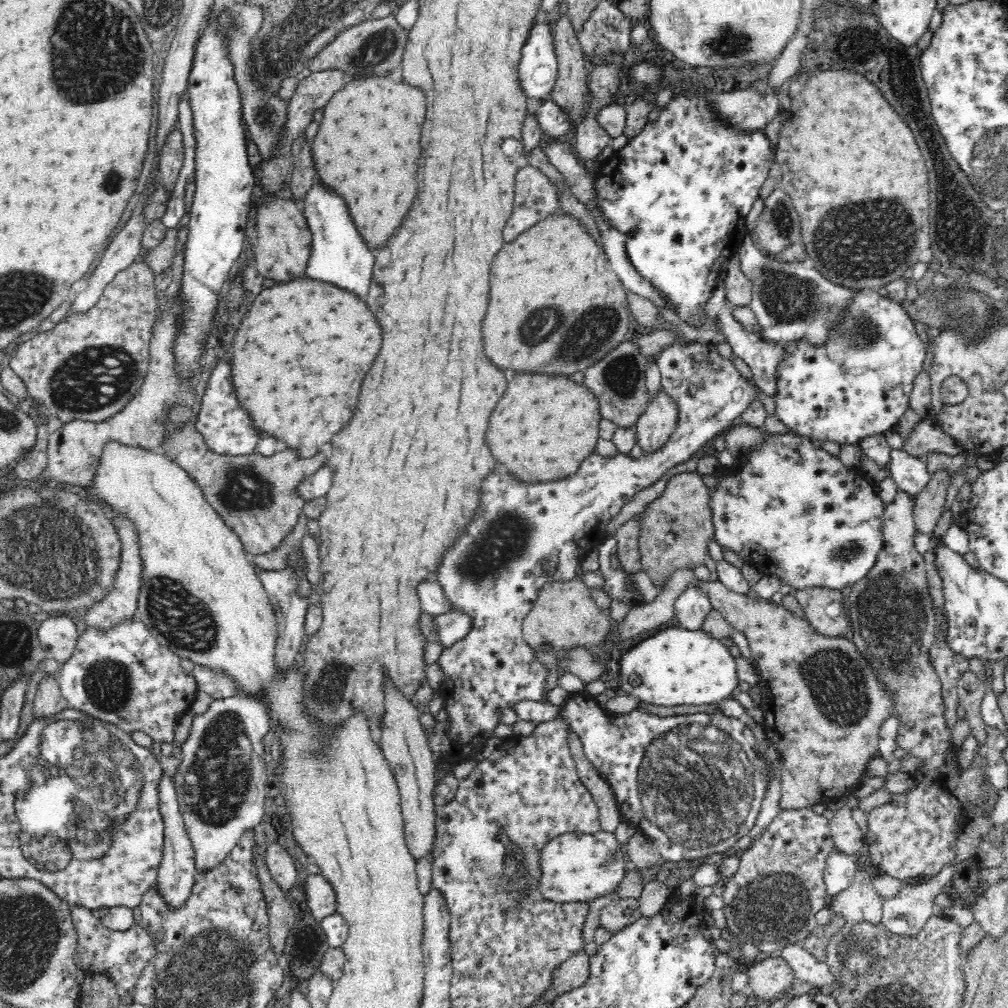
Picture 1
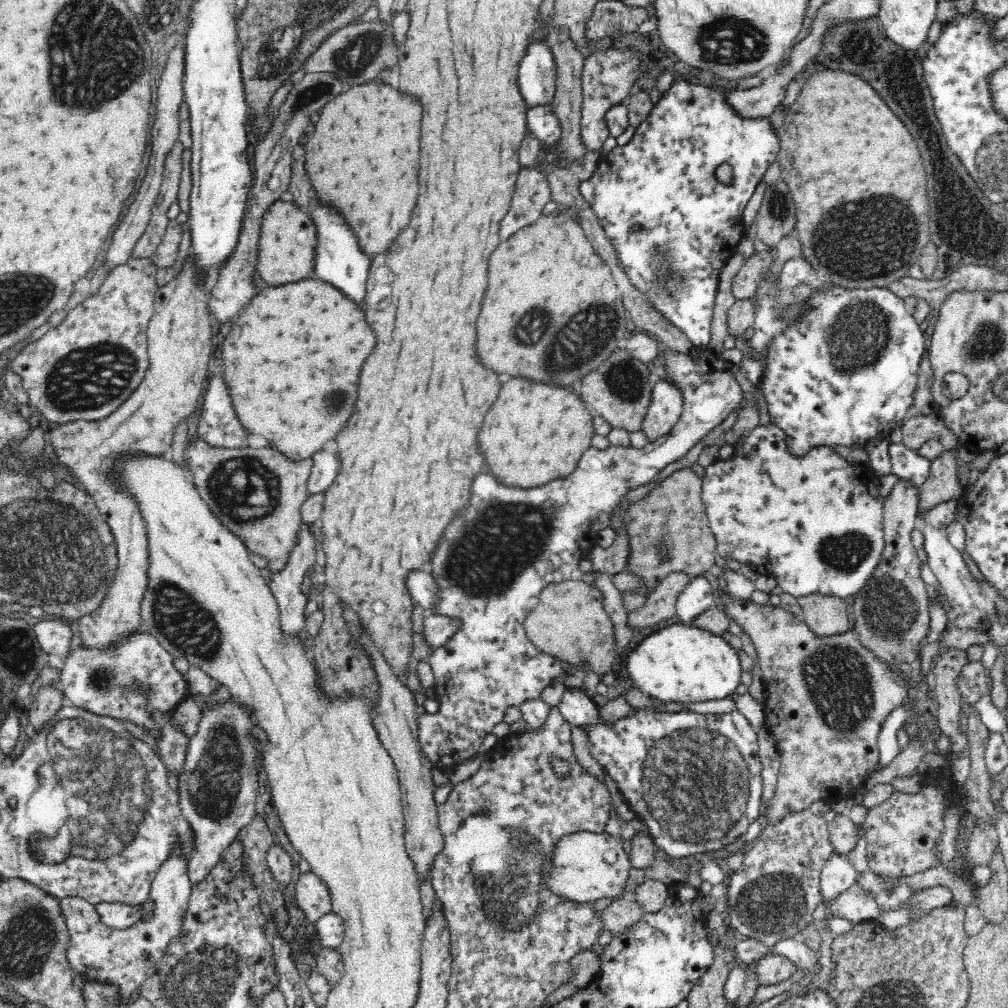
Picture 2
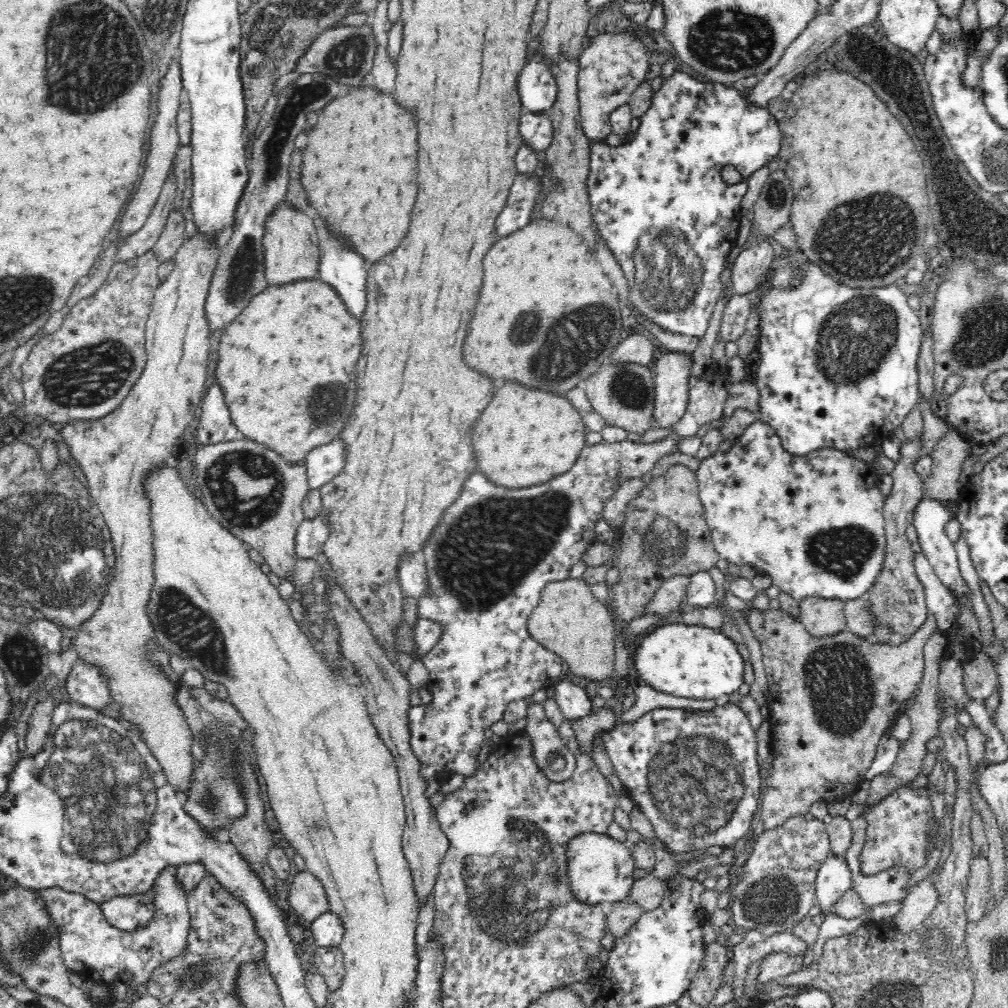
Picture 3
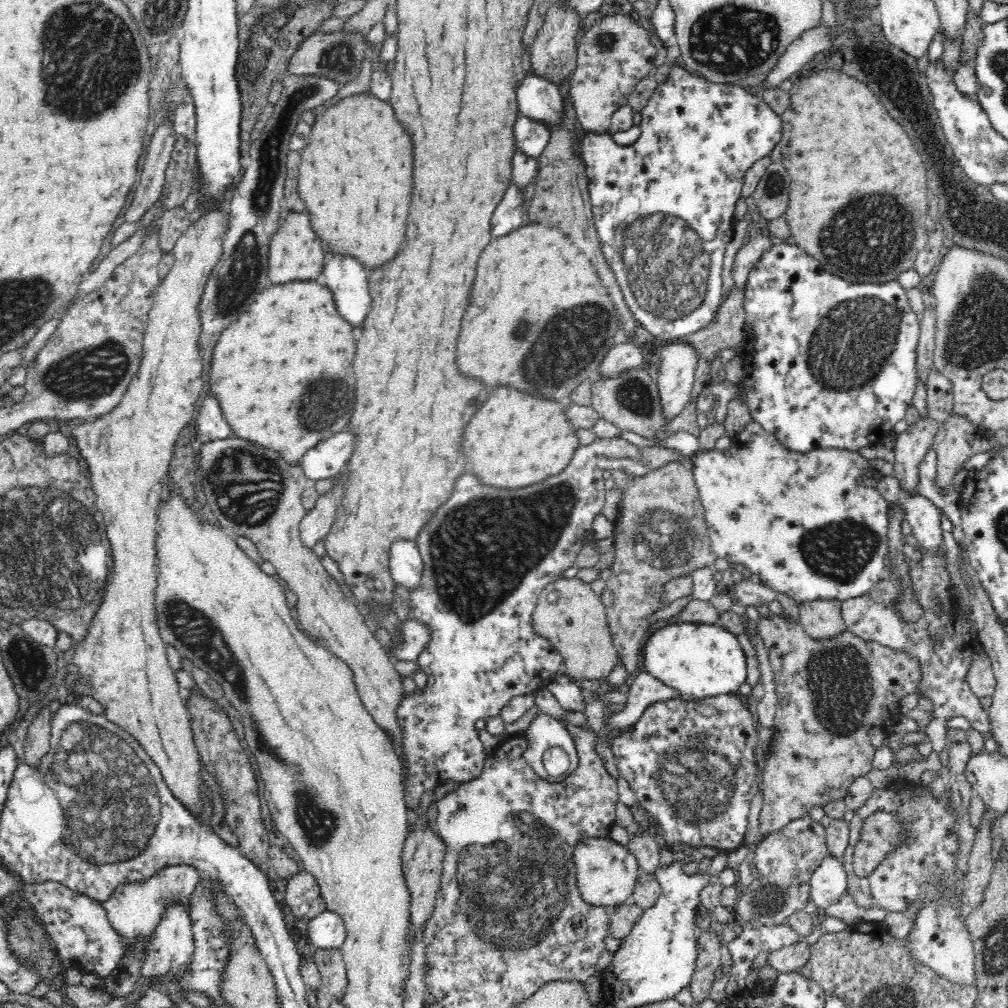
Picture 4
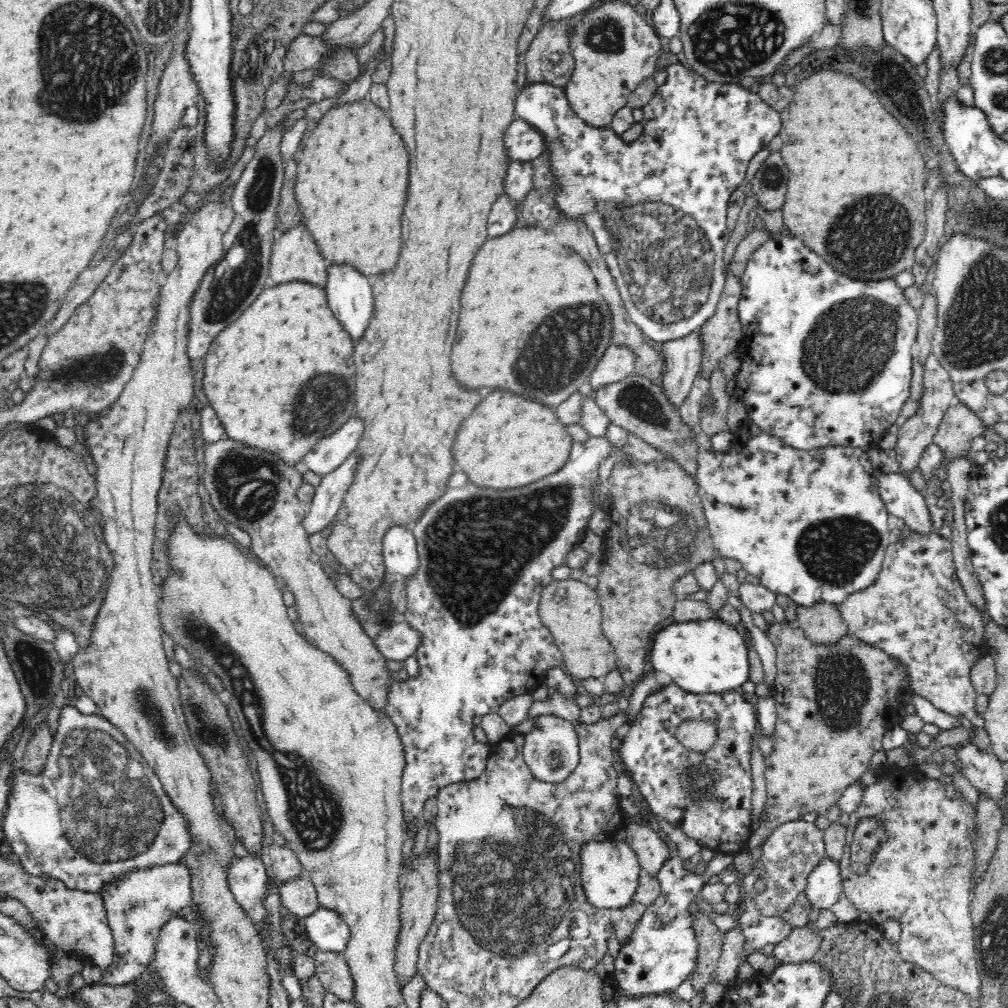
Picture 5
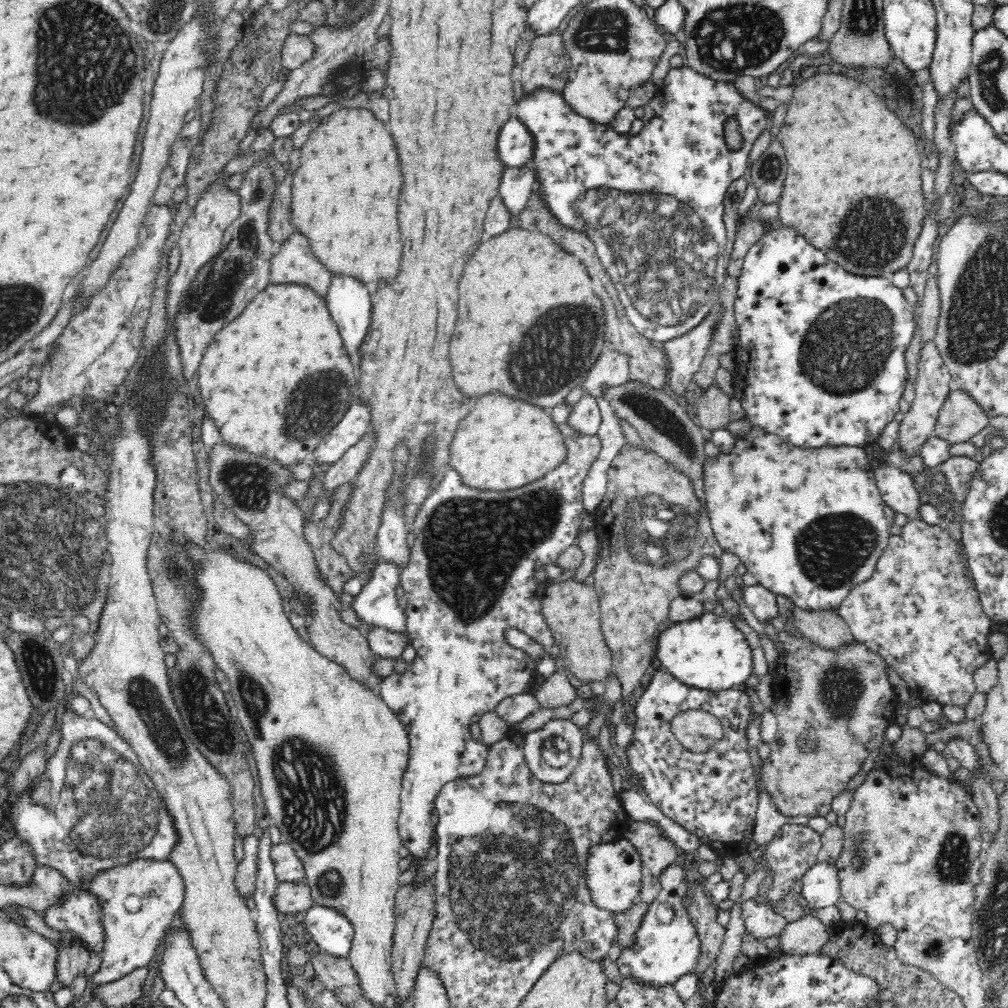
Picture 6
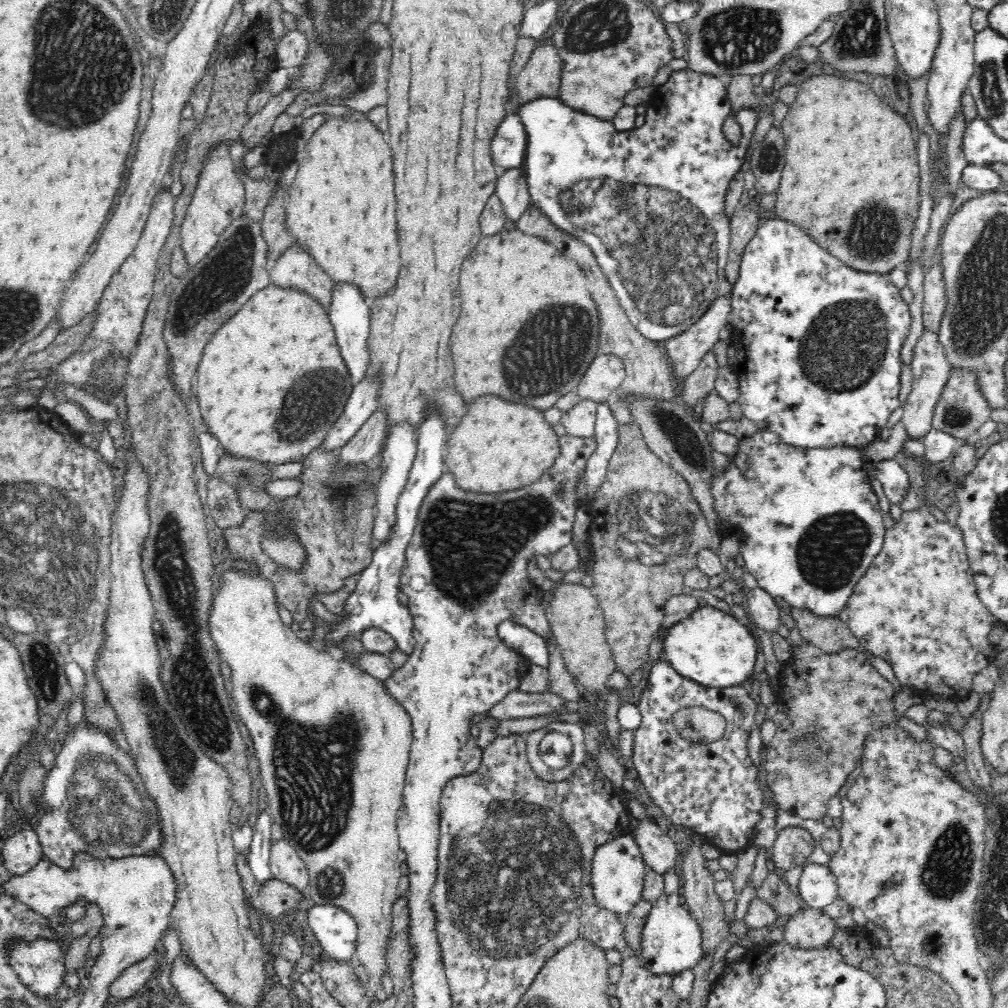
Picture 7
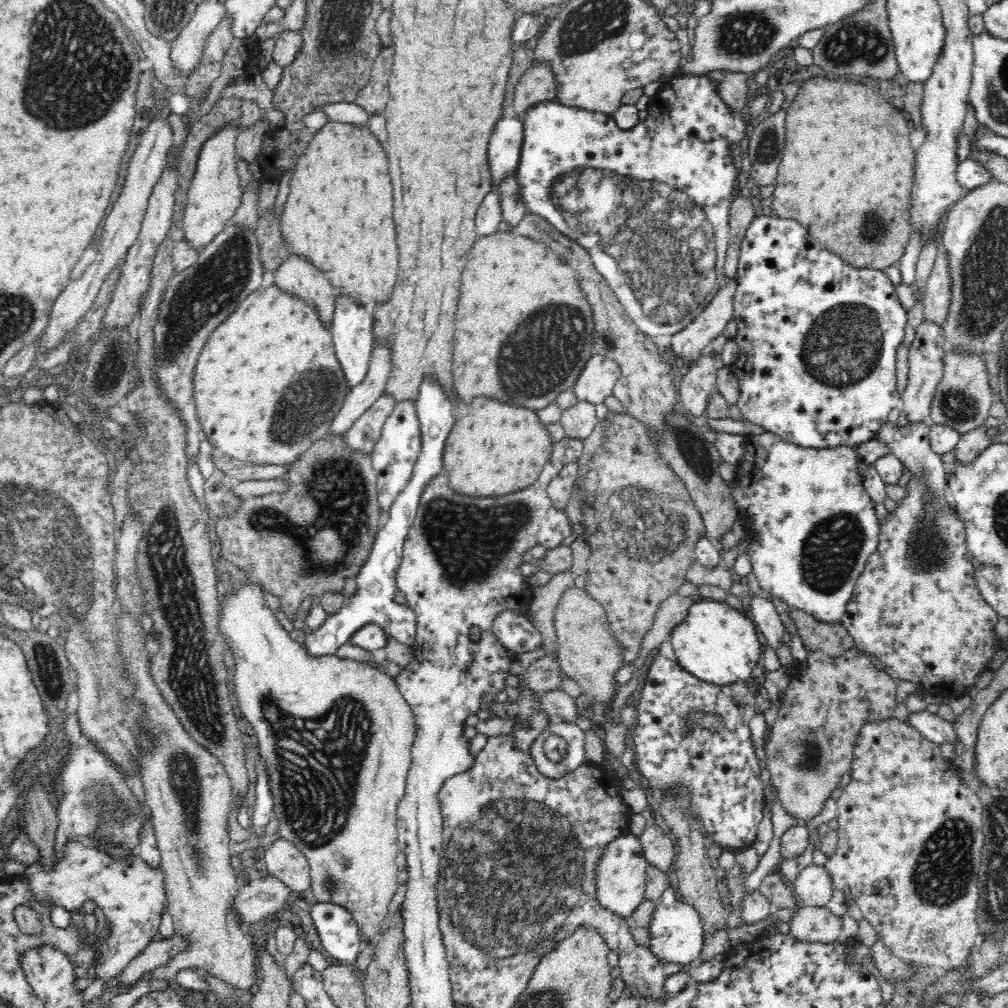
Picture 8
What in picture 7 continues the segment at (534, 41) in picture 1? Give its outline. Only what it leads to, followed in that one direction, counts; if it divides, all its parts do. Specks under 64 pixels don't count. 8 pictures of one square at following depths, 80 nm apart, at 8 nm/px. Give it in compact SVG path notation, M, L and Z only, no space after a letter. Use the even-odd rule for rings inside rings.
M687 68L681 71L673 71L667 83L660 84L655 88L651 101L647 104L646 122L639 128L628 129L627 131L620 131L616 129L613 121L604 120L600 117L584 113L582 111L570 108L564 104L559 98L536 98L532 102L526 102L519 106L518 115L522 119L527 139L525 140L524 160L521 164L523 170L523 178L527 184L527 191L529 192L529 204L531 208L539 210L541 214L549 219L549 222L555 224L560 230L564 230L569 235L579 238L588 246L592 248L600 270L608 276L610 286L616 290L616 296L626 316L629 317L631 324L635 326L637 332L642 333L646 338L652 339L659 343L664 342L671 336L676 336L684 332L685 329L690 328L694 322L698 321L706 309L712 302L723 293L727 286L727 278L725 275L725 266L729 258L729 242L731 228L726 216L726 192L728 192L728 184L733 180L734 176L740 169L747 166L748 146L752 140L757 121L760 116L749 108L741 110L732 110L732 106L727 98L727 89L718 77L712 75L705 75L690 71ZM734 118L734 122L738 122L740 126L740 140L738 144L730 142L722 128L724 128L724 120ZM652 186L664 186L662 190L656 190ZM666 190L676 190L676 192L666 192ZM666 194L666 196L664 196ZM650 218L650 220L648 220ZM716 236L716 240L714 240ZM668 238L672 240L672 246L666 248ZM684 250L684 252L682 252ZM612 252L612 254L610 254ZM718 258L718 260L716 260ZM644 266L644 268L642 268ZM670 274L670 276L668 276Z

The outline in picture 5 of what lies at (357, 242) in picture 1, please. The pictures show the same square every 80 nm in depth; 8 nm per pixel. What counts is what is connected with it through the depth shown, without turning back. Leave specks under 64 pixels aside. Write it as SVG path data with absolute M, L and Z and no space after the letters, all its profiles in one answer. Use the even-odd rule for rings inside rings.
M329 265L326 298L352 342L358 342L371 322L374 300L370 280L362 278L359 272L349 266Z

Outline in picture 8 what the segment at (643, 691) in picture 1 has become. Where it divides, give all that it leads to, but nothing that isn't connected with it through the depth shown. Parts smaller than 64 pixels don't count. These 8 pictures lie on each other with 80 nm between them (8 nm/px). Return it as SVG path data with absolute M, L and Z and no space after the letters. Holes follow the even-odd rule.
M704 598L690 605L684 622L674 628L670 642L676 660L684 669L700 680L717 685L752 680L751 672L761 665L765 647L756 623L743 611L726 604L725 600Z

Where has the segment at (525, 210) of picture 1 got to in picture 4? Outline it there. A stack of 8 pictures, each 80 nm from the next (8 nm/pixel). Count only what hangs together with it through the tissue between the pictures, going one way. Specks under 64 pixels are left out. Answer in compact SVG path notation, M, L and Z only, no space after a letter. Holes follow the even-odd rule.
M510 184L507 186L506 192L502 195L496 210L492 214L490 220L490 232L492 236L506 236L512 230L516 230L527 220L524 216L524 206L526 204L525 197L522 192Z

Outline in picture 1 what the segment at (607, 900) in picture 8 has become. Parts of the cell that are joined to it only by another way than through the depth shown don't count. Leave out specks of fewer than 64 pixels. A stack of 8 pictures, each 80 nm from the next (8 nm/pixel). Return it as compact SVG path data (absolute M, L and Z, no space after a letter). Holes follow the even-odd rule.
M567 833L552 840L540 854L540 893L553 902L588 903L598 896L614 894L620 886L626 860L622 852L622 833Z

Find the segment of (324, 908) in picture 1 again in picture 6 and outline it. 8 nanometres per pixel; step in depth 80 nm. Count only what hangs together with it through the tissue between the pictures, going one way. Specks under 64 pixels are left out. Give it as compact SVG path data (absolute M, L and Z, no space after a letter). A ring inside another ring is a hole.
M278 881L273 896L272 903L278 916L304 914L314 904L306 882L296 884Z

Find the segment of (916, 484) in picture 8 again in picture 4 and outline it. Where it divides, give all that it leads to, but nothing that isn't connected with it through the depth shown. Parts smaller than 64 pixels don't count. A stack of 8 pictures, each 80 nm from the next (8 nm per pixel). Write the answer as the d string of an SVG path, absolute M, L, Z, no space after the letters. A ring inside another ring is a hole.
M918 543L913 548L918 550L920 560L903 556L904 567L908 569L908 584L903 584L903 573L893 566L888 554L884 576L867 593L841 601L841 615L847 630L858 638L903 652L917 662L920 671L917 693L934 706L934 718L926 723L923 732L930 738L933 750L944 754L948 731L945 724L956 716L964 716L971 728L982 734L990 732L987 712L967 681L972 661L976 655L984 653L984 647L978 638L976 621L964 608L960 588L947 570L945 546L929 549ZM908 591L921 608L920 616L913 621L903 616L899 608L899 604L907 599Z

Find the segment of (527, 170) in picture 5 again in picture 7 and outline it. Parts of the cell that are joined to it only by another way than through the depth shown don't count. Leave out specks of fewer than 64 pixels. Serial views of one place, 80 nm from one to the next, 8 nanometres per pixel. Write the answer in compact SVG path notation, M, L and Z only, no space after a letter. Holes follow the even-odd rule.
M521 168L501 171L495 184L495 193L501 200L506 218L514 223L530 207L529 192Z

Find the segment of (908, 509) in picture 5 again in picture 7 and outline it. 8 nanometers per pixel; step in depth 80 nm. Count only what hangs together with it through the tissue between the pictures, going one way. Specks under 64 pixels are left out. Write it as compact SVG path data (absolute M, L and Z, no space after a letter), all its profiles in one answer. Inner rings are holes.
M893 457L874 463L871 469L880 481L885 496L892 504L900 506L909 487L908 473L900 466L900 462Z

